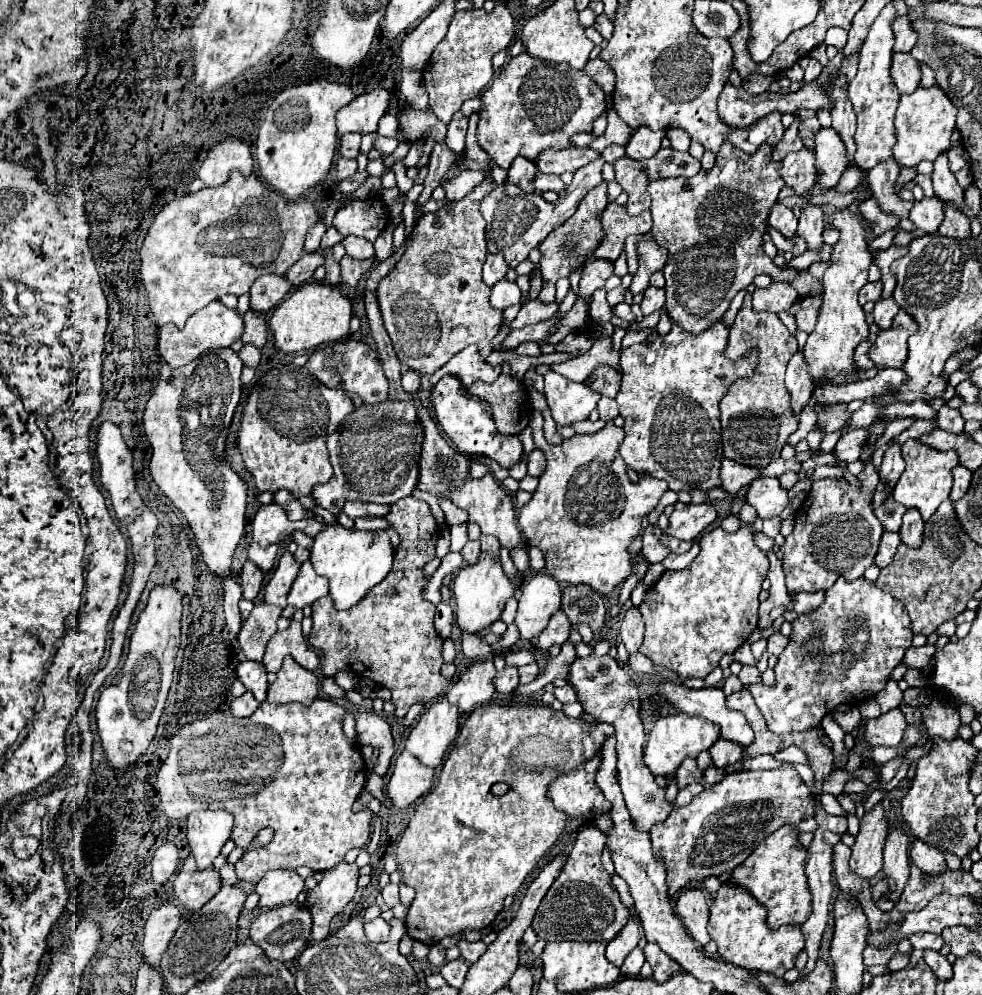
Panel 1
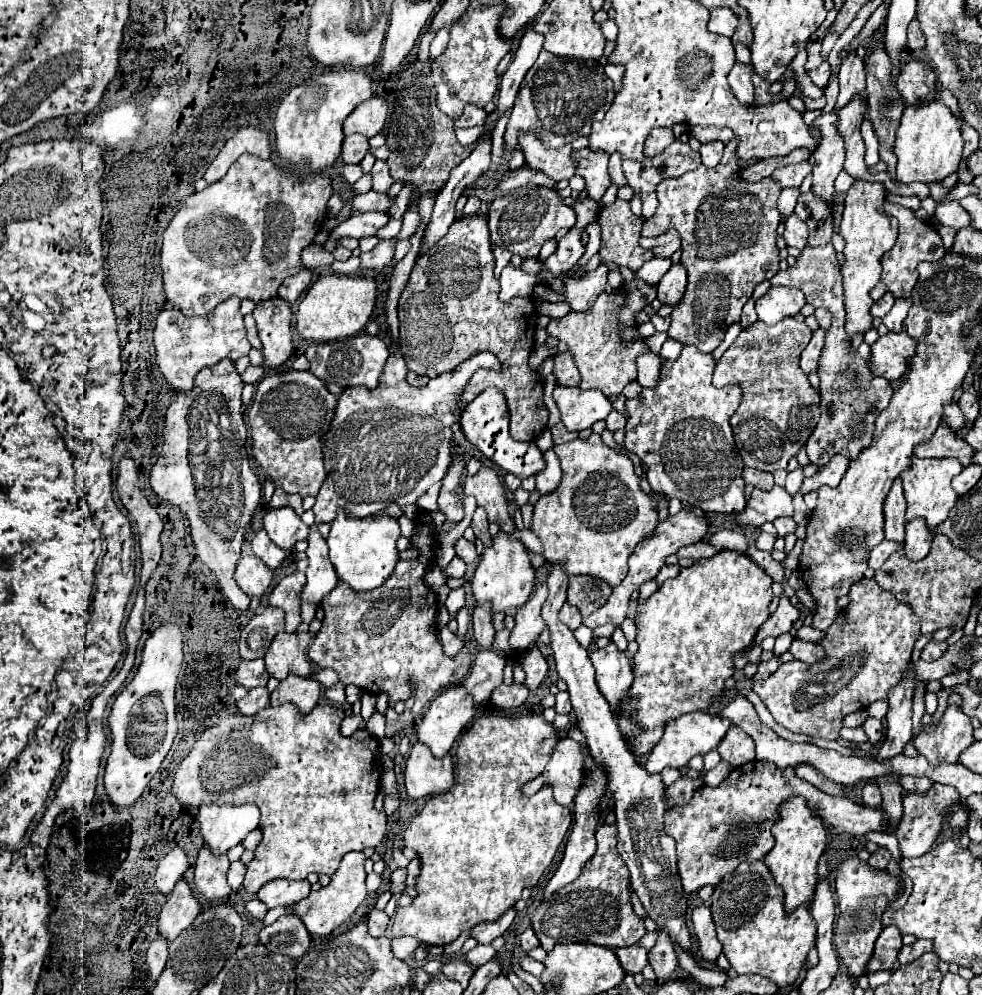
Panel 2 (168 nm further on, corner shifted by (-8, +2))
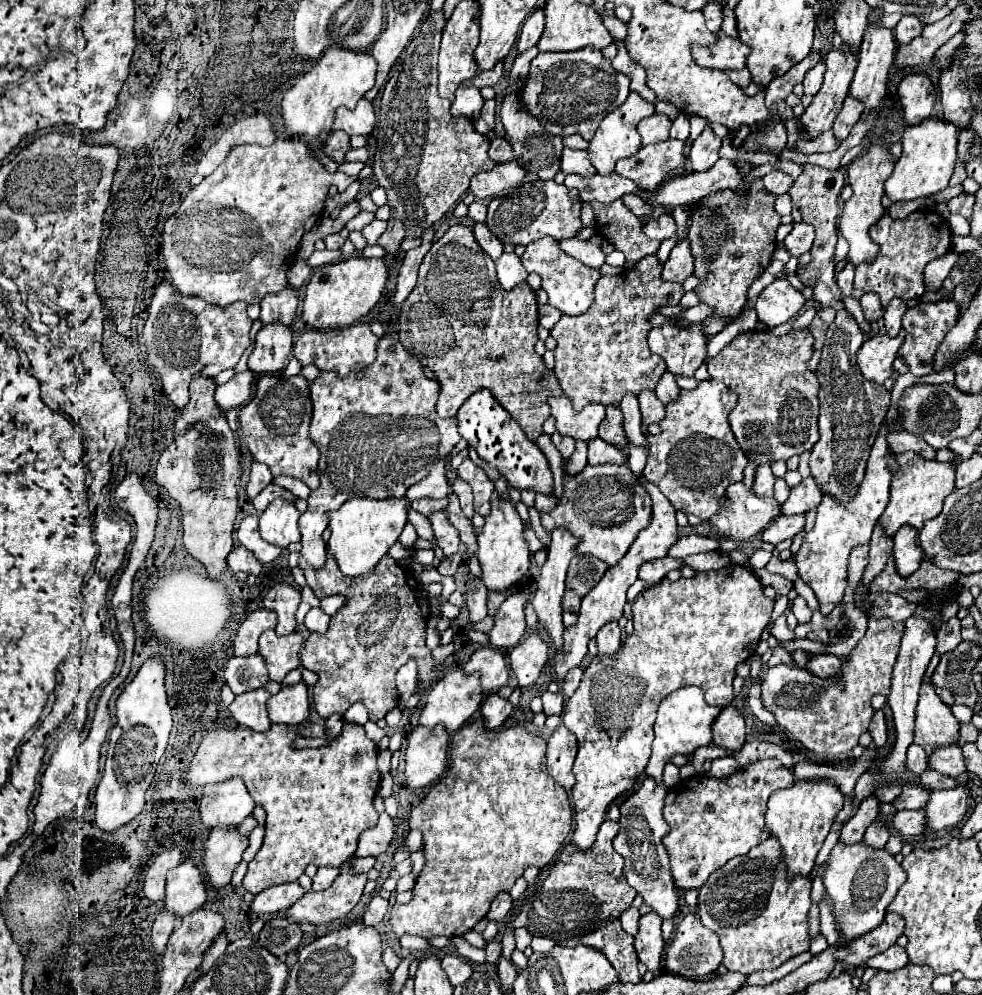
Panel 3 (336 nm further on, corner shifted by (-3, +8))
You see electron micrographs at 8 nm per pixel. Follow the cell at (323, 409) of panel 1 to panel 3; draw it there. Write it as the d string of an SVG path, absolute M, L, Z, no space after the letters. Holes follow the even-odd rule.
M276 374L258 376L254 398L240 408L238 420L240 428L244 430L244 440L250 454L254 456L256 462L266 464L272 476L292 476L302 480L310 490L318 488L316 464L320 454L308 432L312 420L312 400L310 400L310 384L304 376L282 376L282 374L278 374L278 378Z

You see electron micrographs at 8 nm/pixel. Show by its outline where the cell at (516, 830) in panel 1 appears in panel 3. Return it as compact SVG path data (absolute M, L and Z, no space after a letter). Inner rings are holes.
M482 722L476 724L464 724L460 730L456 730L456 734L452 736L452 744L450 744L450 766L446 776L428 792L428 796L412 810L408 826L416 828L422 832L422 842L424 842L424 858L426 864L416 880L414 886L414 898L408 904L394 904L390 910L390 924L396 936L404 936L404 934L416 934L416 936L424 936L424 938L434 938L434 936L446 936L446 938L454 938L464 934L466 930L474 928L476 922L480 922L488 908L490 902L500 894L500 892L510 892L510 888L514 886L514 882L522 876L522 872L528 866L538 866L544 868L552 856L562 848L568 832L570 832L570 824L572 824L572 810L570 810L570 802L568 802L568 794L564 790L560 790L560 786L556 786L556 782L552 782L552 778L548 778L548 774L544 774L544 754L546 754L546 740L542 736L534 736L530 734L522 724L516 726L502 726L498 730L488 730Z

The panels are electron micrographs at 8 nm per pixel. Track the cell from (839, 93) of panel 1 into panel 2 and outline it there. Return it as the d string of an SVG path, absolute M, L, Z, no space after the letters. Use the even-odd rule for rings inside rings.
M851 48L847 52L847 58L843 58L839 70L839 84L841 84L841 92L835 104L837 110L841 110L855 94L865 98L865 62L857 58L855 48Z

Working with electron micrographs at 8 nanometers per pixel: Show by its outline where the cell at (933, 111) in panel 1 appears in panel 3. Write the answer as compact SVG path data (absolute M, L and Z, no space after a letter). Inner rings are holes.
M926 118L916 126L904 128L902 134L902 156L894 164L892 176L886 180L888 196L896 200L914 200L920 196L930 196L948 186L948 180L956 166L956 126L948 120Z

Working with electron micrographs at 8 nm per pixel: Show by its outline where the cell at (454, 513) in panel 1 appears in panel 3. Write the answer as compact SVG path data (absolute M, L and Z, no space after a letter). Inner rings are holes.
M462 546L458 553L454 554L449 558L444 558L443 561L437 567L438 572L444 576L454 576L460 564L464 560L464 557L466 555L465 553L465 547Z

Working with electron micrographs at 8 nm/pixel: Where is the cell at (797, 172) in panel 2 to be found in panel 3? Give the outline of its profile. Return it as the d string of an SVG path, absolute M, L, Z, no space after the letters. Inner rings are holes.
M772 170L772 172L766 174L762 180L764 180L766 190L768 190L768 192L774 192L774 194L784 194L784 192L788 192L790 186L792 186L792 182L794 182L792 176L788 176L788 174L780 172L780 170Z

